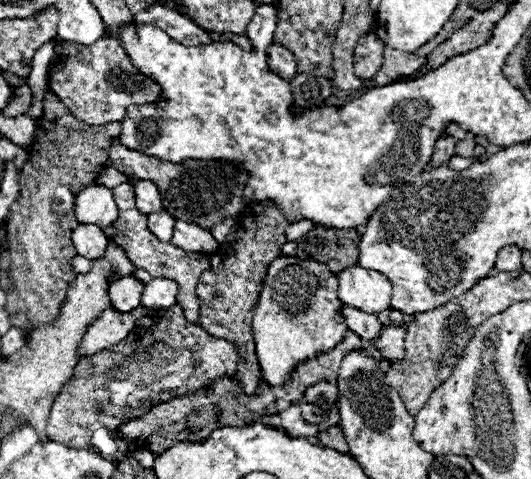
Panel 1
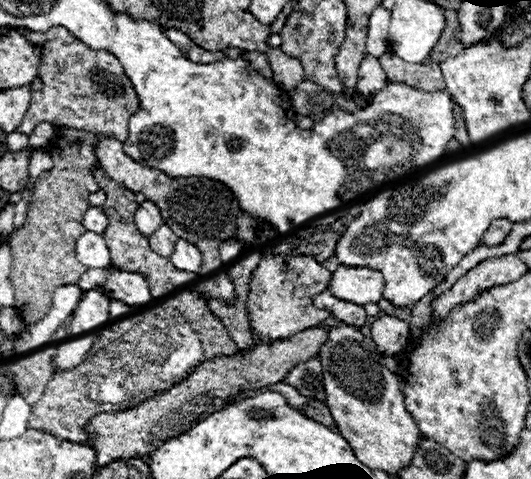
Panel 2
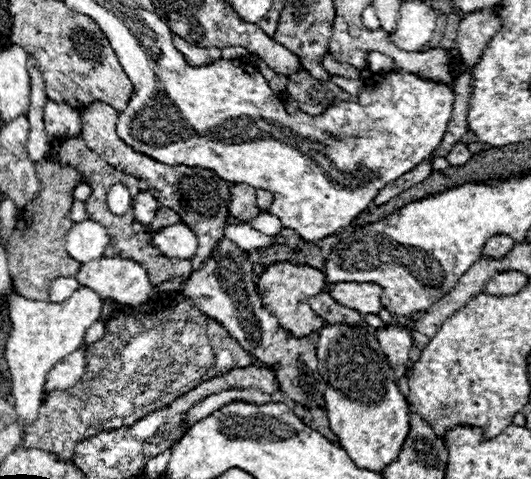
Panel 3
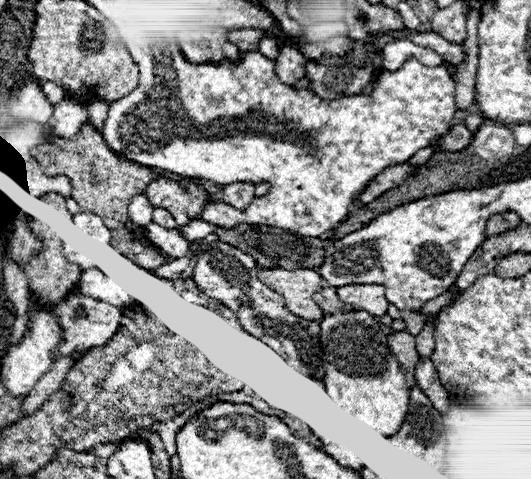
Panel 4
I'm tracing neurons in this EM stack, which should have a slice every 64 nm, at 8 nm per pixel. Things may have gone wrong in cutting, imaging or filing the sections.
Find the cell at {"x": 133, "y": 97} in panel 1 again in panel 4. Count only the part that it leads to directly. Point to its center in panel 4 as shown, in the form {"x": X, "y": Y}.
{"x": 73, "y": 43}

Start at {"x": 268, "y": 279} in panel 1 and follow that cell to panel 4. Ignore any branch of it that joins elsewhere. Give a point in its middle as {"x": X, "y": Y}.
{"x": 296, "y": 285}

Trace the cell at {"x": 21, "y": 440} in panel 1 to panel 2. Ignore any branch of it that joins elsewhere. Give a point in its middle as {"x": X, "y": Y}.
{"x": 15, "y": 418}

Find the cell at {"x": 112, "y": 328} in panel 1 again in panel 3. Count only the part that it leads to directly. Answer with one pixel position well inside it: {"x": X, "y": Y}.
{"x": 68, "y": 374}

